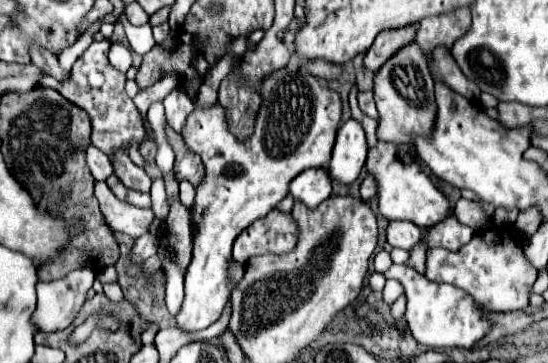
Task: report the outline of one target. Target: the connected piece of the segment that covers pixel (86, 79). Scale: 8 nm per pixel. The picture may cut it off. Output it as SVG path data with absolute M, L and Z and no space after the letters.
M108 39L98 43L94 41L74 63L68 81L56 81L54 77L44 77L40 79L40 85L56 89L70 103L86 109L86 113L92 119L92 145L104 151L108 157L112 157L116 151L128 151L130 143L136 143L140 147L146 141L146 133L136 105L124 91L126 75L122 75L108 63L108 49L110 49Z

